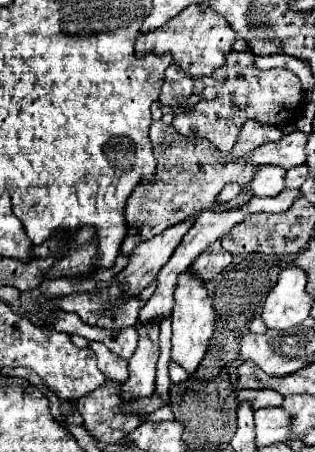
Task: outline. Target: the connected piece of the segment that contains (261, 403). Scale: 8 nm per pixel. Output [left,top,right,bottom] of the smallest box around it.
[237,389,283,411]

